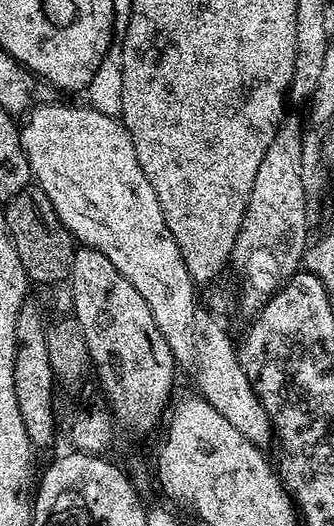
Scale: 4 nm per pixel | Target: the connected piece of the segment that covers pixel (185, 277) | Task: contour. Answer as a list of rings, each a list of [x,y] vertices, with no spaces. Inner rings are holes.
[[[40,103],[38,106],[32,108],[30,112],[26,113],[25,119],[21,124],[19,137],[23,143],[23,149],[31,167],[31,176],[34,178],[36,185],[48,196],[57,214],[57,218],[71,231],[72,237],[84,248],[101,250],[101,254],[105,254],[105,258],[109,258],[109,262],[113,262],[113,266],[117,266],[117,270],[121,270],[121,274],[125,274],[125,278],[129,278],[129,282],[133,282],[134,288],[137,289],[137,294],[141,294],[141,298],[145,298],[145,302],[149,302],[149,310],[153,314],[153,322],[157,322],[161,334],[165,334],[165,342],[169,342],[169,350],[173,350],[173,358],[176,365],[180,369],[187,368],[191,374],[191,380],[195,383],[194,391],[207,400],[209,406],[213,406],[213,410],[217,410],[217,414],[223,415],[235,429],[241,430],[241,434],[245,434],[245,438],[249,438],[249,442],[253,442],[255,447],[266,449],[268,447],[267,443],[270,440],[272,443],[273,440],[273,429],[269,414],[265,410],[265,406],[257,398],[255,391],[251,388],[249,378],[241,366],[236,341],[234,339],[231,341],[227,337],[222,326],[214,320],[216,317],[206,307],[204,307],[205,309],[199,308],[199,302],[195,298],[197,285],[191,280],[189,270],[186,269],[185,261],[181,256],[181,250],[178,249],[173,234],[169,232],[169,228],[166,226],[161,206],[158,205],[157,195],[154,193],[153,187],[150,186],[149,179],[145,178],[145,170],[141,169],[141,164],[137,161],[136,150],[133,149],[132,138],[127,128],[124,127],[120,119],[101,114],[100,111],[95,111],[90,106],[82,106],[83,108],[81,108],[79,106],[67,106],[55,103]]]

